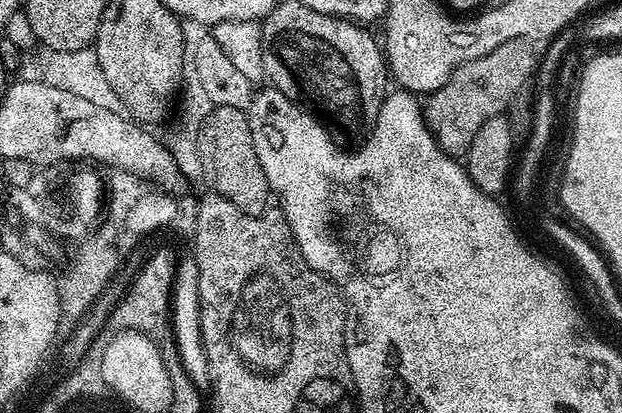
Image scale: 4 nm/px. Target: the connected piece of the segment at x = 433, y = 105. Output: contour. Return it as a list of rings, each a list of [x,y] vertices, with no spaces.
[[[523,39],[506,41],[498,45],[498,49],[486,53],[486,57],[465,61],[461,67],[455,67],[446,85],[427,96],[422,107],[424,122],[432,130],[436,144],[450,156],[467,156],[470,145],[476,139],[473,131],[485,119],[489,119],[488,115],[504,115],[502,106],[507,103],[509,95],[516,91],[531,68],[532,50],[528,49],[528,41]]]

